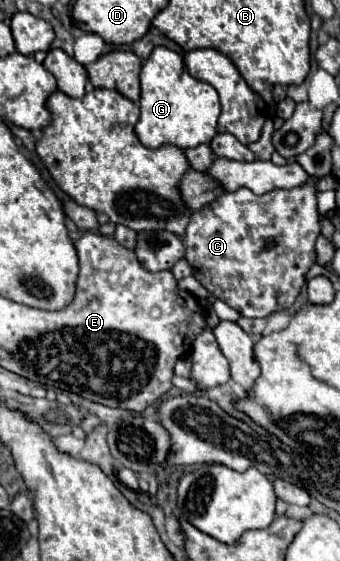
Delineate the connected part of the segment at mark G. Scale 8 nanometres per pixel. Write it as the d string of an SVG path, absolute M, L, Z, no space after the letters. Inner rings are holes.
M155 47L143 63L139 107L141 117L135 125L135 133L149 149L157 149L161 145L189 149L201 143L211 143L217 135L217 119L221 113L217 91L213 85L193 79L183 65L183 57L167 47Z

